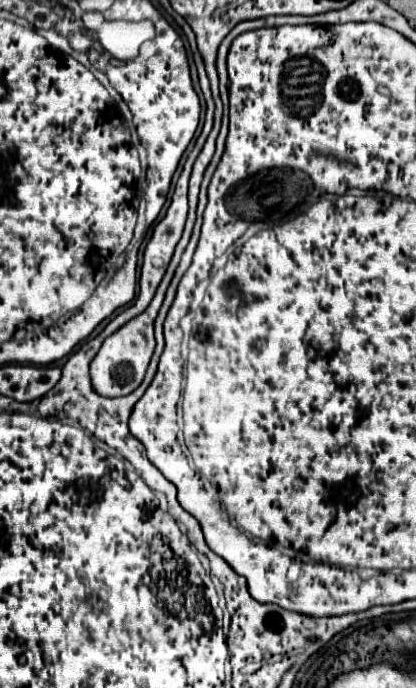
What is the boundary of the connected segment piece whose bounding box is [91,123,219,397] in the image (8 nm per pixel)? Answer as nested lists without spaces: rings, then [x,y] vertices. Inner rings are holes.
[[[215,123],[213,131],[209,133],[207,141],[205,141],[205,147],[203,151],[199,153],[195,165],[193,165],[193,171],[191,171],[191,179],[189,179],[189,217],[187,217],[187,225],[185,225],[185,231],[183,231],[183,237],[181,241],[177,243],[177,249],[175,249],[175,255],[169,263],[169,269],[157,289],[157,295],[153,297],[153,303],[145,309],[145,315],[139,315],[137,319],[131,319],[125,327],[121,327],[117,333],[113,333],[111,337],[105,339],[105,343],[101,345],[99,353],[95,355],[95,359],[91,361],[91,385],[93,385],[93,391],[103,395],[103,397],[123,397],[123,395],[129,395],[133,393],[143,377],[145,377],[145,371],[147,371],[147,365],[151,361],[151,355],[153,355],[153,349],[155,349],[155,337],[153,337],[153,321],[159,313],[159,307],[165,299],[165,291],[169,287],[169,281],[179,265],[179,259],[181,259],[181,253],[185,251],[187,243],[189,243],[189,237],[191,237],[191,229],[193,229],[193,223],[195,223],[195,209],[197,209],[197,193],[199,193],[199,185],[201,185],[201,179],[203,179],[203,171],[207,169],[213,153],[215,153],[215,139],[217,139],[217,133],[219,133],[219,123]]]

